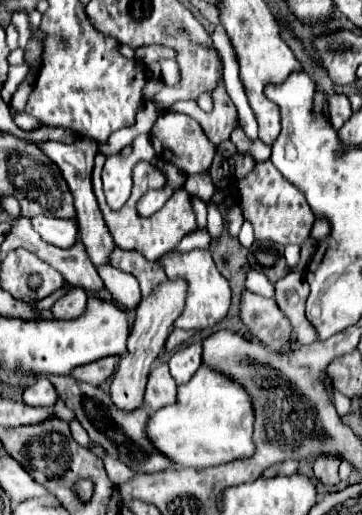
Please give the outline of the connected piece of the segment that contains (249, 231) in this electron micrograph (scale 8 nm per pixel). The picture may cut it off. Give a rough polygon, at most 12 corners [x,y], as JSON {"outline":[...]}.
{"outline":[[244,221],[239,235],[239,242],[250,248],[254,242],[253,228]]}

